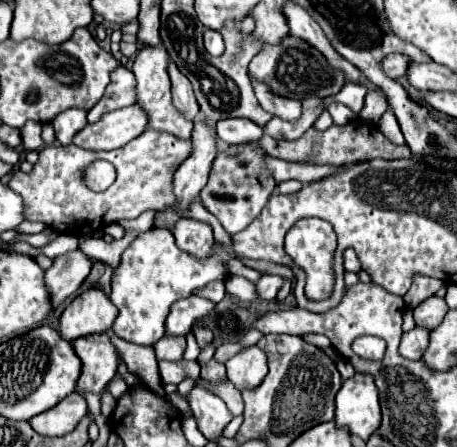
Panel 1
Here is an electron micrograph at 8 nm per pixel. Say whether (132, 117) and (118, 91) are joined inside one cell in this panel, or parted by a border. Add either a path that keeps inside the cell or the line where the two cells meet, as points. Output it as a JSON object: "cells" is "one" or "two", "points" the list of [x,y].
{"cells":"two","points":[[88,123],[98,121],[98,119],[101,119],[101,116],[103,114],[106,114],[107,112],[119,110],[119,108],[129,107],[135,103]]}

